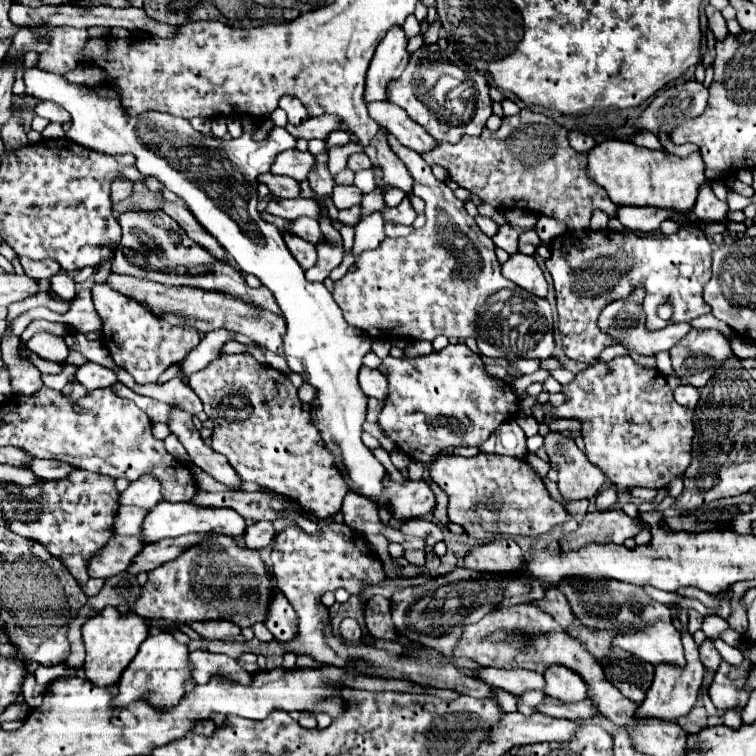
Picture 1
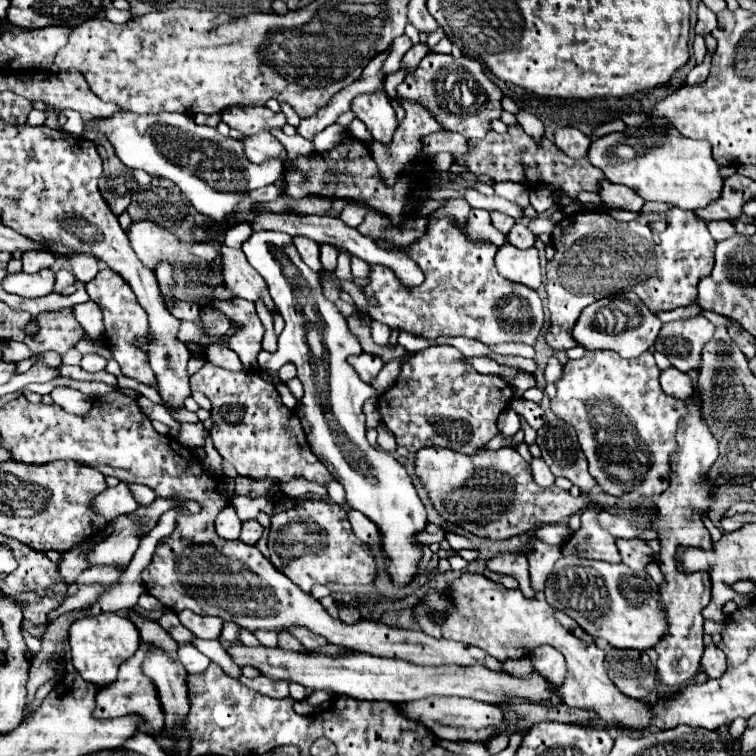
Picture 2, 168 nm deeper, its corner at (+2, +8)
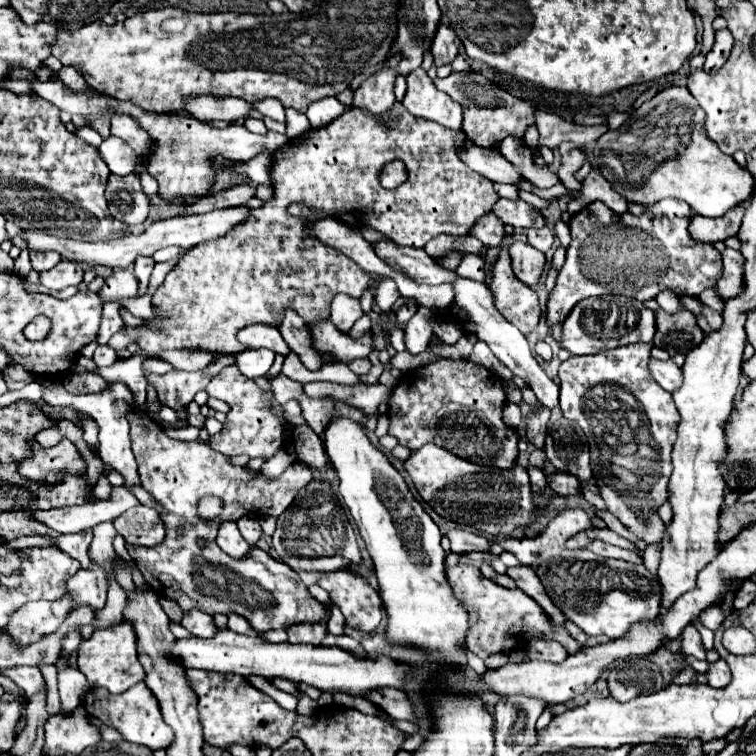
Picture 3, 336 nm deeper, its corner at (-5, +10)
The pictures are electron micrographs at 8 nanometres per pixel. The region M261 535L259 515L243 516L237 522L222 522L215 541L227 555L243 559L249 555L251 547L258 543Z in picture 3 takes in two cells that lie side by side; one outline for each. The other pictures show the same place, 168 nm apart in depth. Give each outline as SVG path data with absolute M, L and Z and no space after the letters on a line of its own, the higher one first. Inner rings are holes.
M259 515L243 516L237 520L236 525L247 543L254 546L262 535Z
M224 521L219 526L218 535L215 538L216 545L234 559L243 559L249 555L252 545L245 541L234 521Z

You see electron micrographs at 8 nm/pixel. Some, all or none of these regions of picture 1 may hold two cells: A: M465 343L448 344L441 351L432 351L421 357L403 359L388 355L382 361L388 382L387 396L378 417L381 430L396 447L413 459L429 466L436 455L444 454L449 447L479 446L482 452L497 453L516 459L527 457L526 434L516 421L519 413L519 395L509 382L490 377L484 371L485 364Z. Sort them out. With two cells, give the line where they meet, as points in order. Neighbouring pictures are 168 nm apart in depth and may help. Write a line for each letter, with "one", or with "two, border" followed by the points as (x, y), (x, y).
A: two, border (515, 418), (512, 417), (503, 422), (486, 440), (478, 445)

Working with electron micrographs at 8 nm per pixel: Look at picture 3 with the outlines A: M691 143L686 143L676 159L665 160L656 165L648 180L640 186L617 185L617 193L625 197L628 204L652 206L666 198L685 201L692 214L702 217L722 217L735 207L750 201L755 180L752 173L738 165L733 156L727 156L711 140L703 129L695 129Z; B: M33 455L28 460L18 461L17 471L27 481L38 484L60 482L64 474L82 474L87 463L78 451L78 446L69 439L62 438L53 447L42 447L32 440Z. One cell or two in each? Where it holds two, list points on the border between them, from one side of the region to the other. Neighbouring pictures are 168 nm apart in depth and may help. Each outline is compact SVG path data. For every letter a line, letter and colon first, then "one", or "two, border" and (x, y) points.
A: one
B: one

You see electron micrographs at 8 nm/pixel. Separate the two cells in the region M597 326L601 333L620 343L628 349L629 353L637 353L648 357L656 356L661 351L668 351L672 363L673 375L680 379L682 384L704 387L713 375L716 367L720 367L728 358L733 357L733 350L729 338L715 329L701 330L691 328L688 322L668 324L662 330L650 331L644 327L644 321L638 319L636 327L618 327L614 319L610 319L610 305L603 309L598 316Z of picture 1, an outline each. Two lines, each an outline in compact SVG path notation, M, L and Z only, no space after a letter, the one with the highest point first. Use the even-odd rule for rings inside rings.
M610 305L603 309L598 316L597 326L601 333L620 343L628 349L629 353L637 353L648 357L656 356L661 351L670 351L681 337L690 331L688 322L668 324L662 330L650 331L644 327L644 321L638 319L636 327L618 327L614 319L610 319Z
M690 328L688 334L681 337L678 343L669 351L673 375L680 379L682 384L704 387L713 375L716 367L720 367L728 358L733 357L729 338L715 329L701 330Z

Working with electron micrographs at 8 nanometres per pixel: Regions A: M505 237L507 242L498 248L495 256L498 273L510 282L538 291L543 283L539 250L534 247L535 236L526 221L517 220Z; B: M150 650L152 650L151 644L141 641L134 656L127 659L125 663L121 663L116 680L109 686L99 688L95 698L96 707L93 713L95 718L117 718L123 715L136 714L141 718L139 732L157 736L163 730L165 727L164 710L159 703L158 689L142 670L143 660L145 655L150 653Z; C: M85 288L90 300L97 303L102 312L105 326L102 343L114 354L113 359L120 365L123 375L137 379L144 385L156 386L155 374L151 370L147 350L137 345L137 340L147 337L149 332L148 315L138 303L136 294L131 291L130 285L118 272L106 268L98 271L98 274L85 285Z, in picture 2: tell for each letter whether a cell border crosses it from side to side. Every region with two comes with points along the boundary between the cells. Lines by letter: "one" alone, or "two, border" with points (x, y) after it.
A: two, border (506, 242), (518, 248), (533, 246)
B: one
C: one

